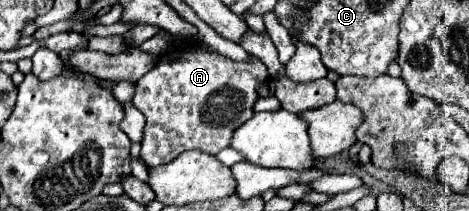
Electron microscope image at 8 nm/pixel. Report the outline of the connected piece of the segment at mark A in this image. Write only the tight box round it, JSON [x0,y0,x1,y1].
[134,42,270,166]

